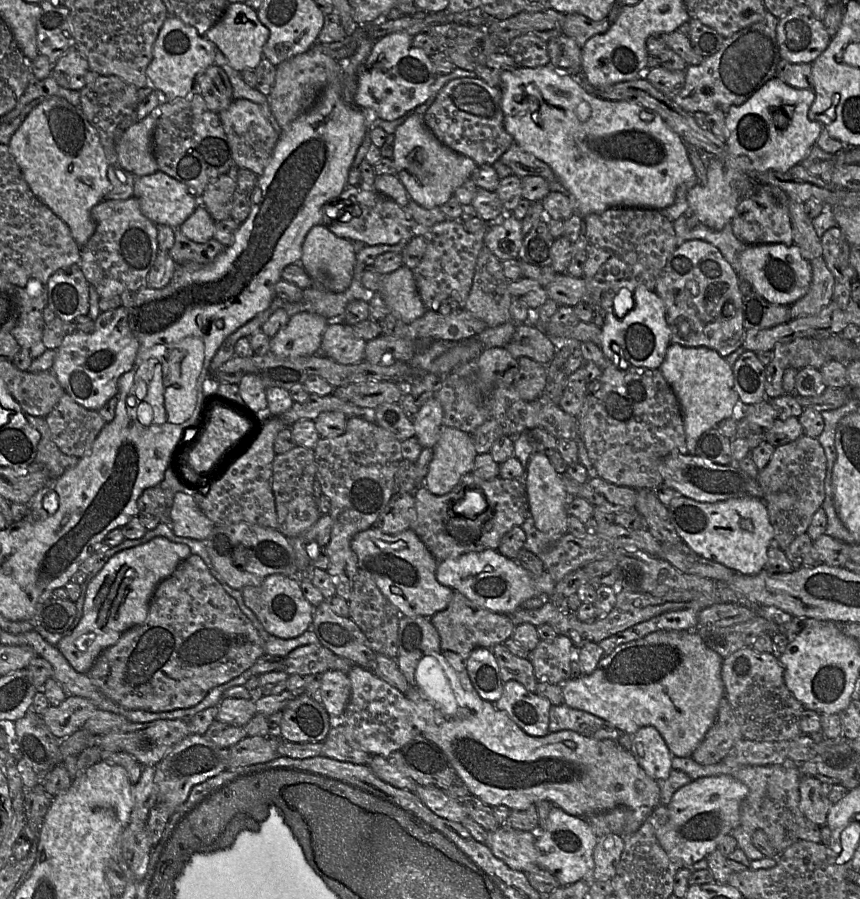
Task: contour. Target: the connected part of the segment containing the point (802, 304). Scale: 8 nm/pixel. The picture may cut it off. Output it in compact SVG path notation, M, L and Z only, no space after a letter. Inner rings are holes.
M818 257L811 262L812 279L808 292L789 306L791 318L818 314L833 301L836 279L824 259Z

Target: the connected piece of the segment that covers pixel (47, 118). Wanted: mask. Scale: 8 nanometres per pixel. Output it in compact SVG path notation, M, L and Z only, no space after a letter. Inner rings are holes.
M59 97L45 98L29 112L7 146L32 193L68 226L83 247L95 231L91 209L104 200L110 183L99 136L81 109Z

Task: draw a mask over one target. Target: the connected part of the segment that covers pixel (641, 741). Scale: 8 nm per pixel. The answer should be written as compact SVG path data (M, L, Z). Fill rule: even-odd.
M642 727L631 736L630 753L650 778L665 780L669 777L674 755L654 727Z

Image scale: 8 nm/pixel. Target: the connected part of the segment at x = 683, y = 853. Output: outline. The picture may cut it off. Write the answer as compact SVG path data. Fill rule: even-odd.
M728 775L702 777L679 788L667 806L654 809L649 821L653 824L659 845L670 859L682 867L691 867L717 849L719 842L740 825L741 805L749 794L749 788Z

